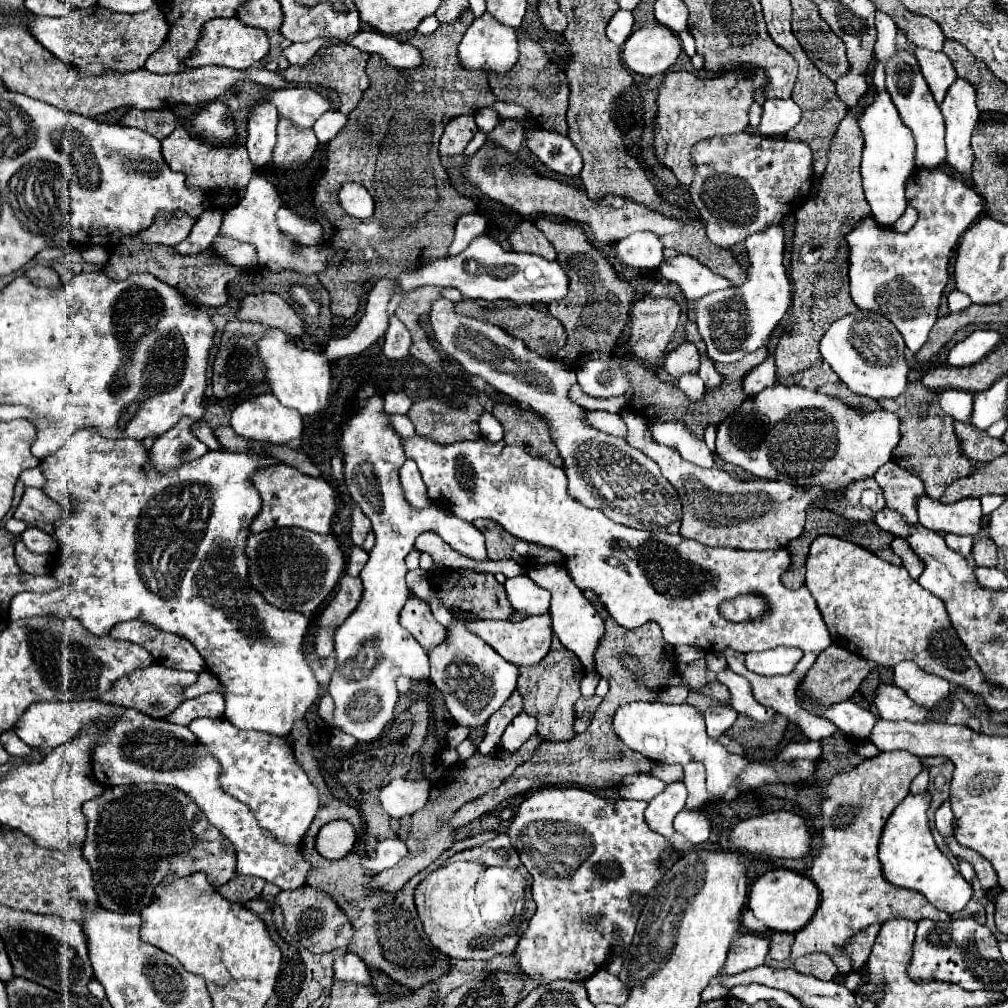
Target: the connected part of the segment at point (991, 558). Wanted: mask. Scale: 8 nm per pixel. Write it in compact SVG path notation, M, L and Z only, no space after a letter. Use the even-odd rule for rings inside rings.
M977 538L971 556L977 566L997 566L997 548L991 538Z

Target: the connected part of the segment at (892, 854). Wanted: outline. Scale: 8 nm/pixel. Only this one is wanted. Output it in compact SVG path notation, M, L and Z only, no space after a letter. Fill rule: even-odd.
M921 792L921 794L907 794L905 800L893 810L889 816L881 844L879 844L879 860L885 872L885 878L899 886L899 888L909 888L921 892L933 906L937 906L943 912L955 914L965 908L965 904L971 900L973 888L971 884L951 866L949 858L937 848L929 820L927 820L927 810L931 804L931 794Z

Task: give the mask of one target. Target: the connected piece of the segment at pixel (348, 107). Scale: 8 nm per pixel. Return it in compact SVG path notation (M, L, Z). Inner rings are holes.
M335 44L333 48L327 46L327 48L321 48L315 58L311 62L307 62L305 66L289 66L285 70L285 80L291 84L291 86L299 86L299 82L303 86L307 84L317 84L317 86L323 86L323 88L331 88L339 94L339 100L341 100L341 106L339 106L339 112L343 114L349 114L361 100L363 92L369 88L369 78L365 74L365 64L367 64L369 56L365 52L359 52L357 48L349 46L349 44Z

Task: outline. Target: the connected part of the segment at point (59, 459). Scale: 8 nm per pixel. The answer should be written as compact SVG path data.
M81 428L55 454L43 458L43 462L39 464L43 470L43 476L47 480L43 486L43 492L49 498L53 498L55 502L59 502L63 508L67 508L67 516L63 518L63 522L57 522L57 526L55 526L55 534L61 542L61 552L59 552L57 568L53 568L53 576L57 578L59 588L45 592L45 594L31 594L31 592L17 594L11 600L9 616L11 616L11 620L33 618L33 616L55 616L55 618L73 616L83 624L83 628L87 632L91 632L95 636L105 636L111 632L111 628L115 624L127 622L127 620L143 620L157 630L179 634L197 648L197 652L205 660L207 670L223 682L225 704L227 704L225 718L231 724L235 724L237 728L243 728L243 730L259 730L259 732L269 732L273 736L285 736L291 732L293 722L303 718L303 714L315 702L317 692L319 692L319 684L313 676L313 670L309 668L309 664L305 662L305 656L303 656L303 636L307 632L309 620L299 612L271 608L271 604L267 604L257 592L251 592L251 588L247 588L247 556L243 556L243 544L249 536L247 528L249 528L251 520L255 518L255 512L259 512L259 504L261 504L261 500L257 496L259 492L255 492L255 488L251 488L249 476L251 476L251 472L255 472L255 468L271 466L271 464L277 464L279 460L275 460L271 456L251 456L251 454L223 450L223 452L207 452L201 458L195 458L193 462L187 462L187 464L163 474L163 472L151 468L147 454L149 454L149 450L143 446L141 440L131 440L131 438L107 440L95 428Z

